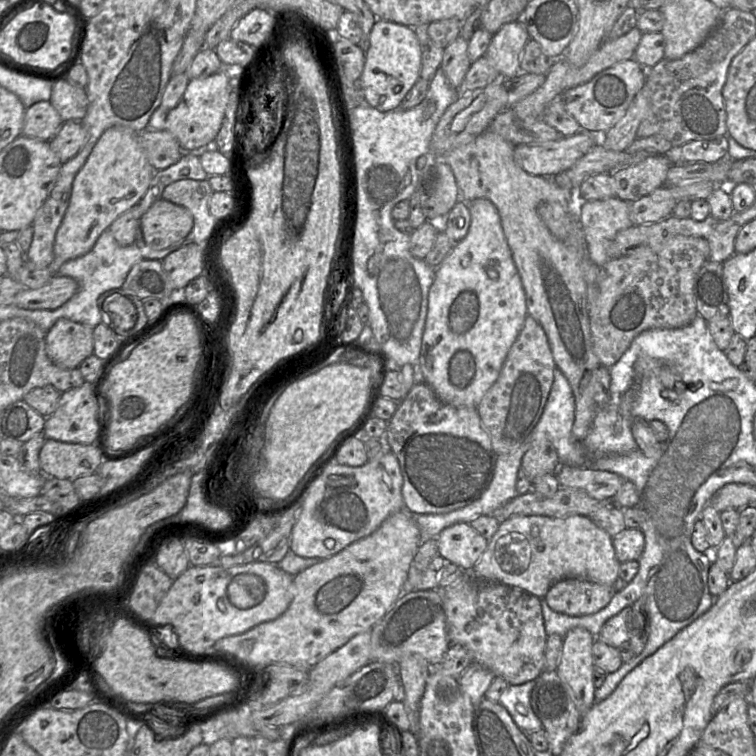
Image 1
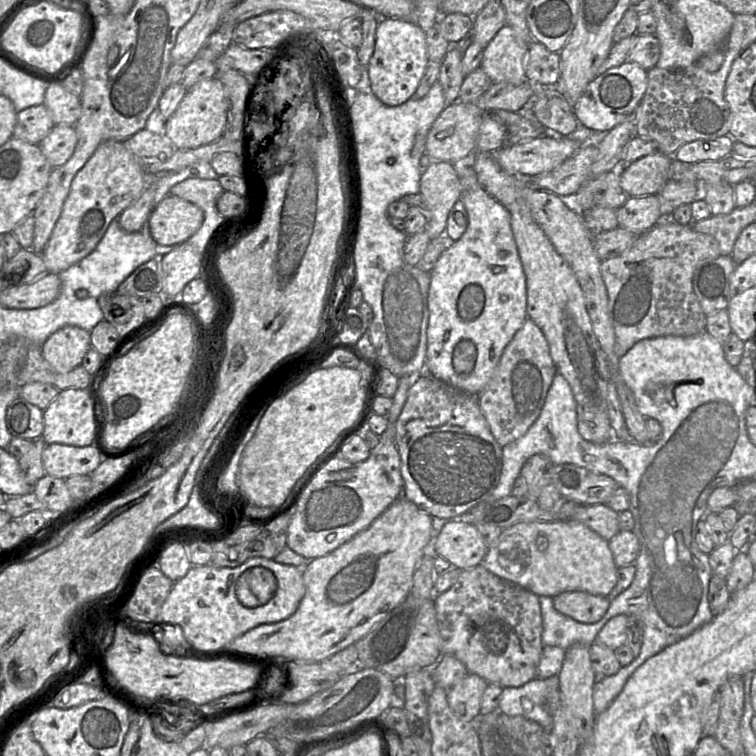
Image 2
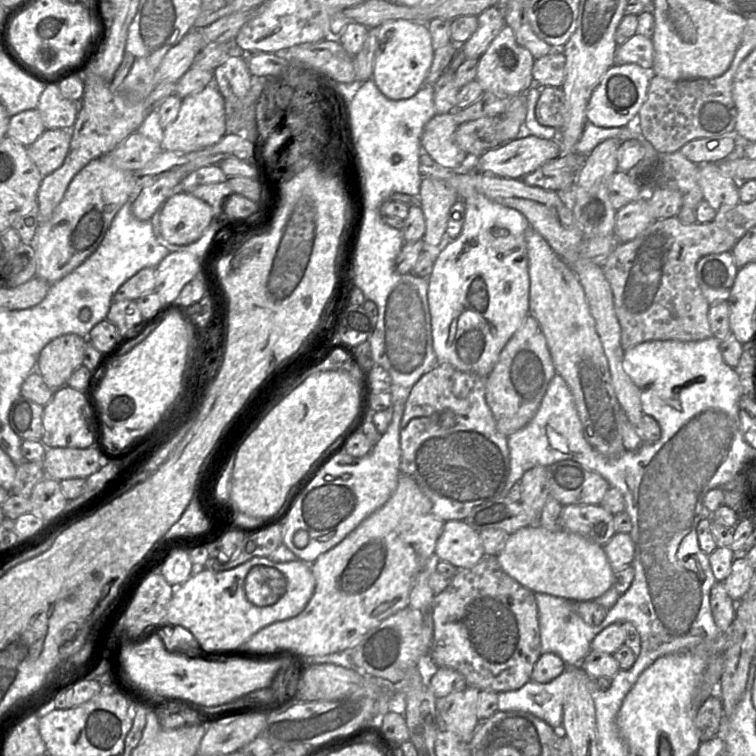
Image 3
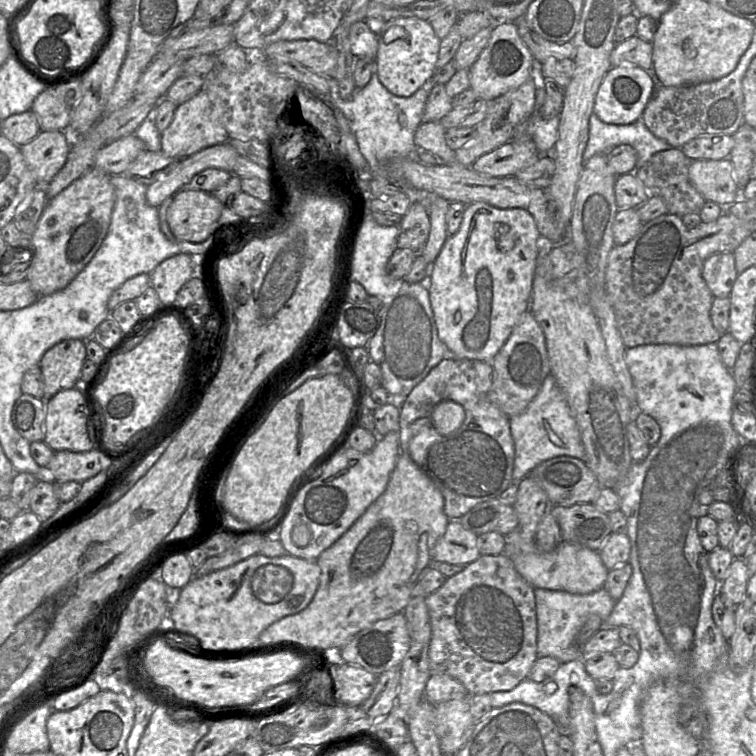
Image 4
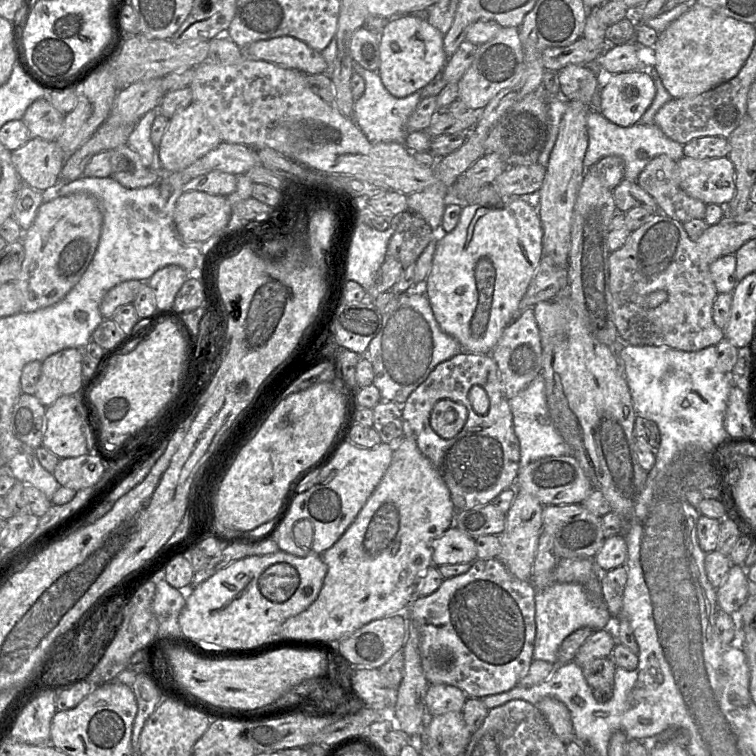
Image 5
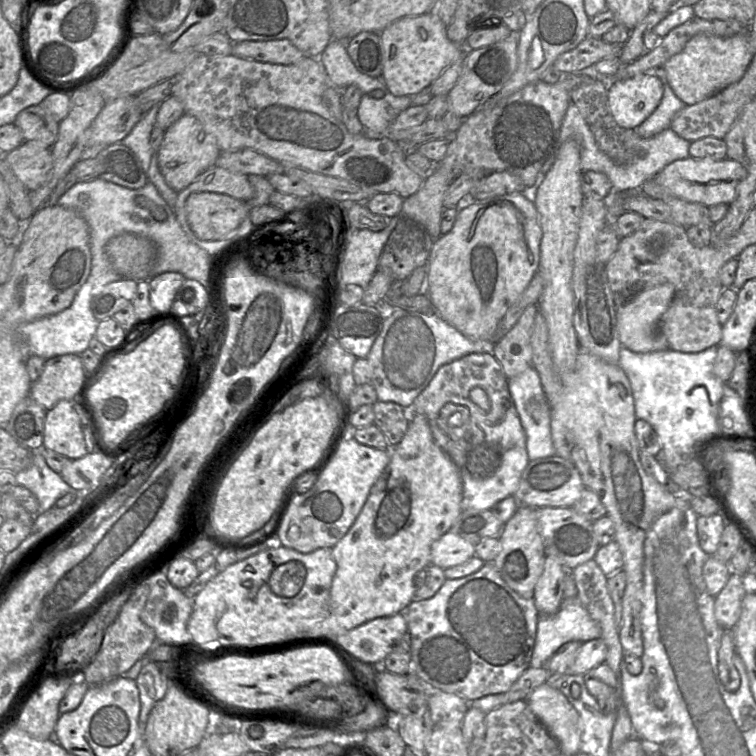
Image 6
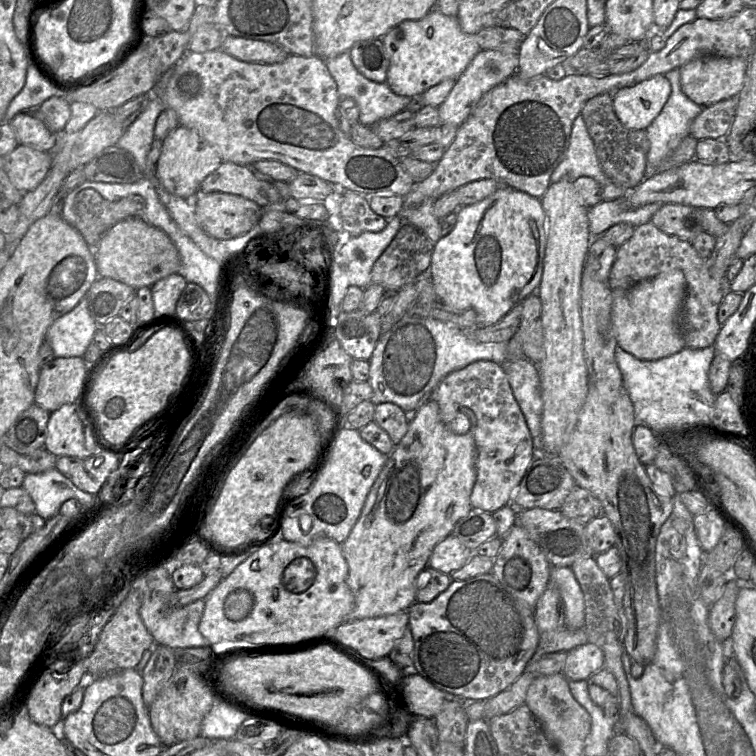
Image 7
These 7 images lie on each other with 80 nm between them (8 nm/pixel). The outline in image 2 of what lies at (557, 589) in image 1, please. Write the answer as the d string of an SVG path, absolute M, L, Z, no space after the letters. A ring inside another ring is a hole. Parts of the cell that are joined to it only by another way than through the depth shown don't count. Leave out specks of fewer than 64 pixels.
M584 591L563 592L552 598L557 611L587 624L599 621L611 602L607 596L594 595Z

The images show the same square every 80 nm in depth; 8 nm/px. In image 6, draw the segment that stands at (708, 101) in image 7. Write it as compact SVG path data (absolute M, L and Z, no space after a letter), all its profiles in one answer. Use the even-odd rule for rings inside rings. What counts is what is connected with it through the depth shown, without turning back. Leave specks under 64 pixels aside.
M747 27L746 33L731 37L695 35L680 53L672 56L664 64L663 68L675 95L686 105L693 105L738 82L746 73L752 58Z

